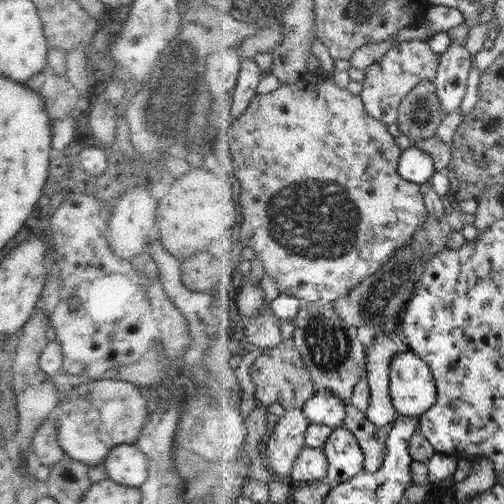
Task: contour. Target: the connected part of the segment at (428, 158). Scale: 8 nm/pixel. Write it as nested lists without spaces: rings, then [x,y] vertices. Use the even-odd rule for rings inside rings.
[[[412,146],[404,150],[399,169],[402,177],[410,179],[410,182],[426,184],[436,174],[437,162],[433,154],[422,150],[418,146]]]

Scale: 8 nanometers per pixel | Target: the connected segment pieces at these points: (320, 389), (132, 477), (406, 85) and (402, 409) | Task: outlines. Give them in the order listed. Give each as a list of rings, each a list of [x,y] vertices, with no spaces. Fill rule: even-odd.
[[[323,385],[318,386],[313,398],[305,407],[306,415],[310,417],[310,422],[314,424],[342,427],[346,424],[348,417],[347,404],[334,394],[334,390]]]
[[[122,444],[110,450],[105,460],[105,468],[114,482],[139,487],[148,476],[149,462],[138,446]]]
[[[404,41],[389,50],[384,57],[366,70],[366,78],[361,92],[366,108],[371,115],[388,124],[397,124],[402,100],[424,80],[435,81],[442,65],[442,54],[437,52],[430,41]]]
[[[412,349],[392,362],[391,391],[399,417],[422,418],[438,403],[434,371],[426,358]]]

